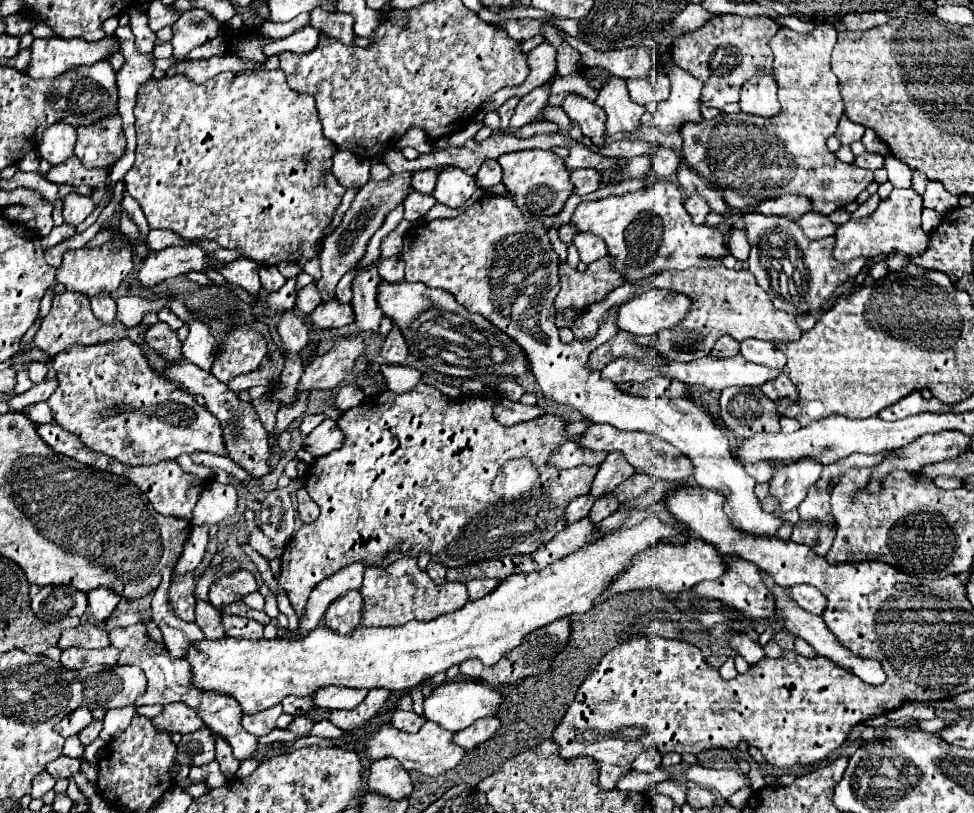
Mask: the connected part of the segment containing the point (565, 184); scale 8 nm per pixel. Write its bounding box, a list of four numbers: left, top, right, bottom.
[498,149,572,215]

